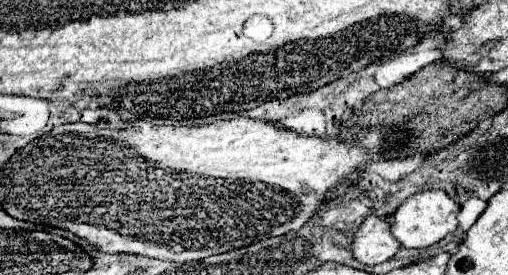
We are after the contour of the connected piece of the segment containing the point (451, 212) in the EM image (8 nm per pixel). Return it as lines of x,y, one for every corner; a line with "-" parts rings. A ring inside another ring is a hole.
425,190
411,198
407,198
391,216
391,234
401,242
405,248
425,248
447,234
451,234
459,226
459,204
455,204
447,192
443,190

